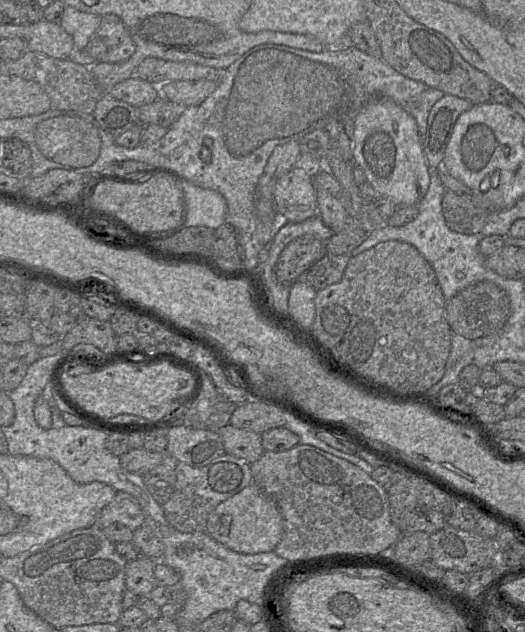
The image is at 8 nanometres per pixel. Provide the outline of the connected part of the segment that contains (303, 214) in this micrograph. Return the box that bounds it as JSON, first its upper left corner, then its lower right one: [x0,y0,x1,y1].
[274,168,318,223]

